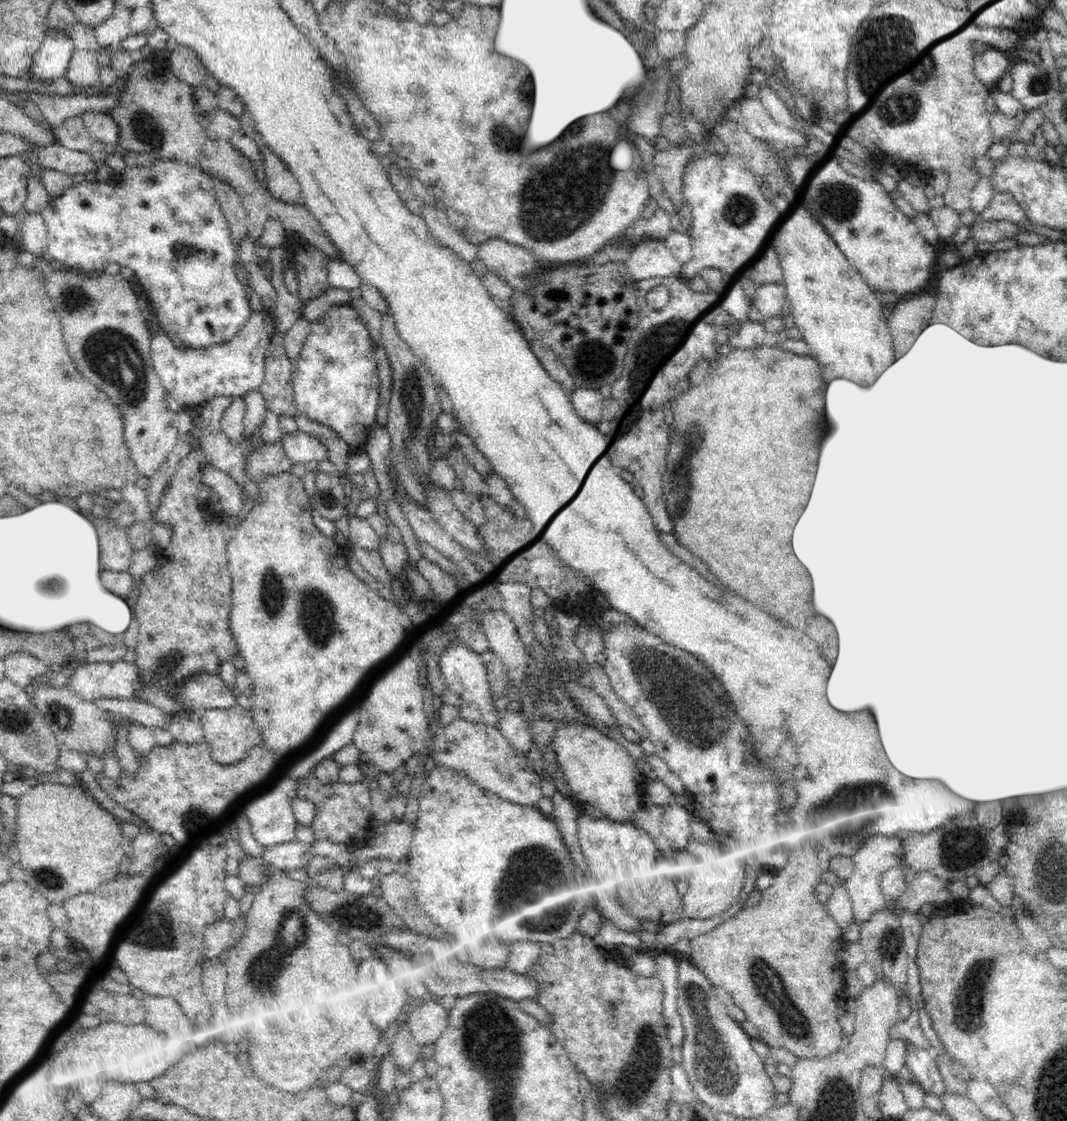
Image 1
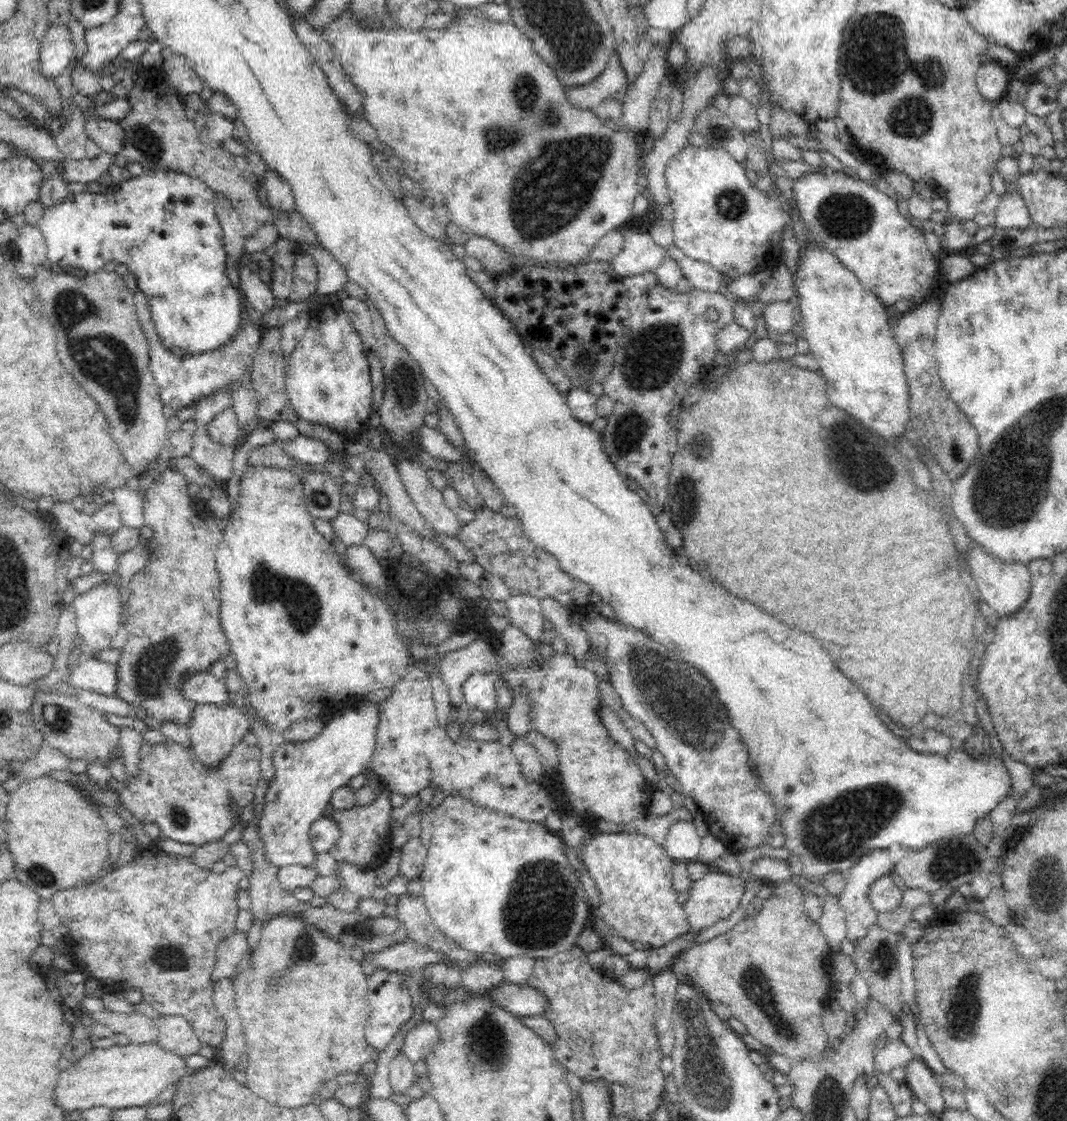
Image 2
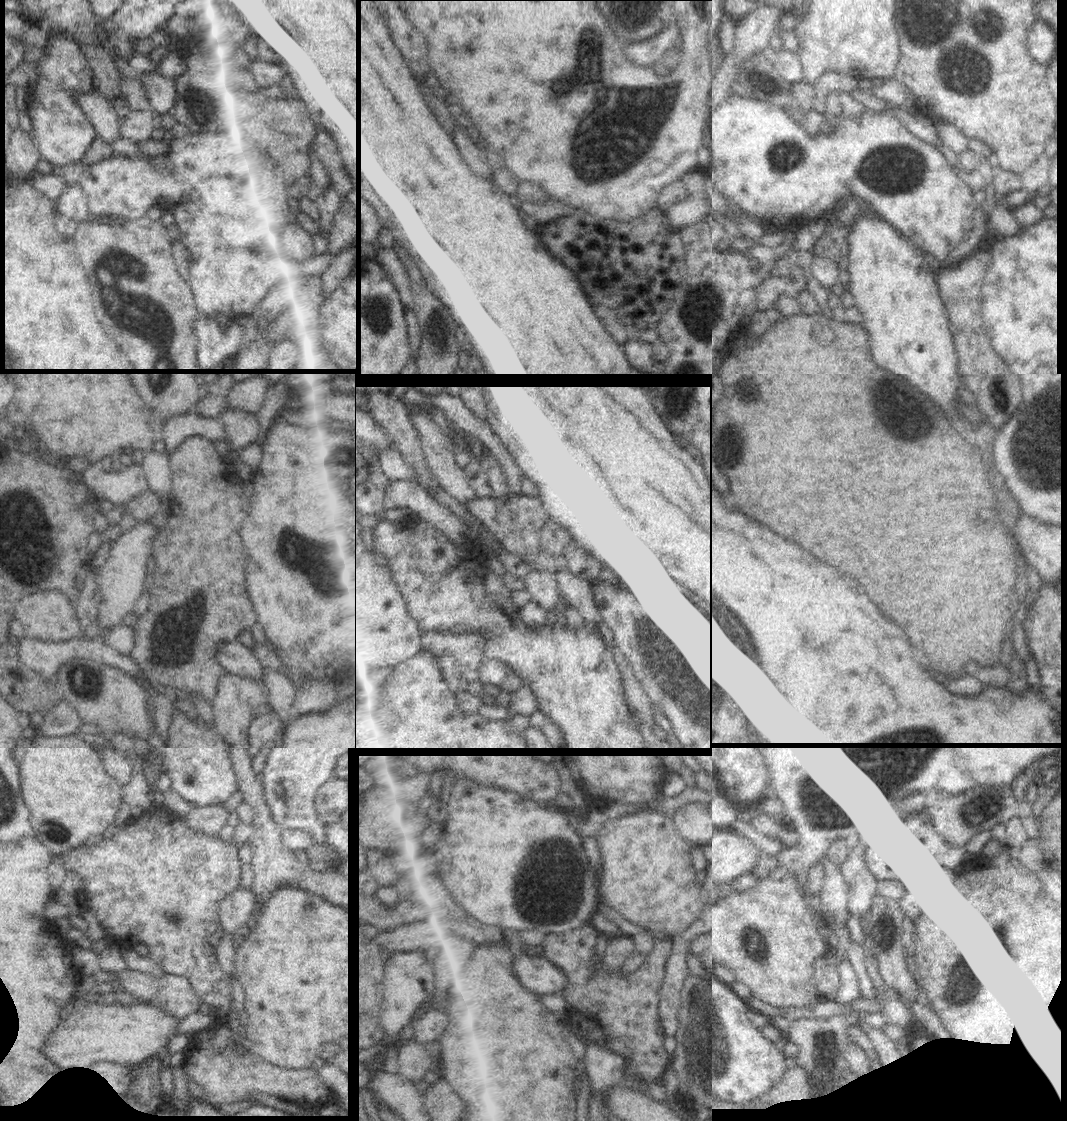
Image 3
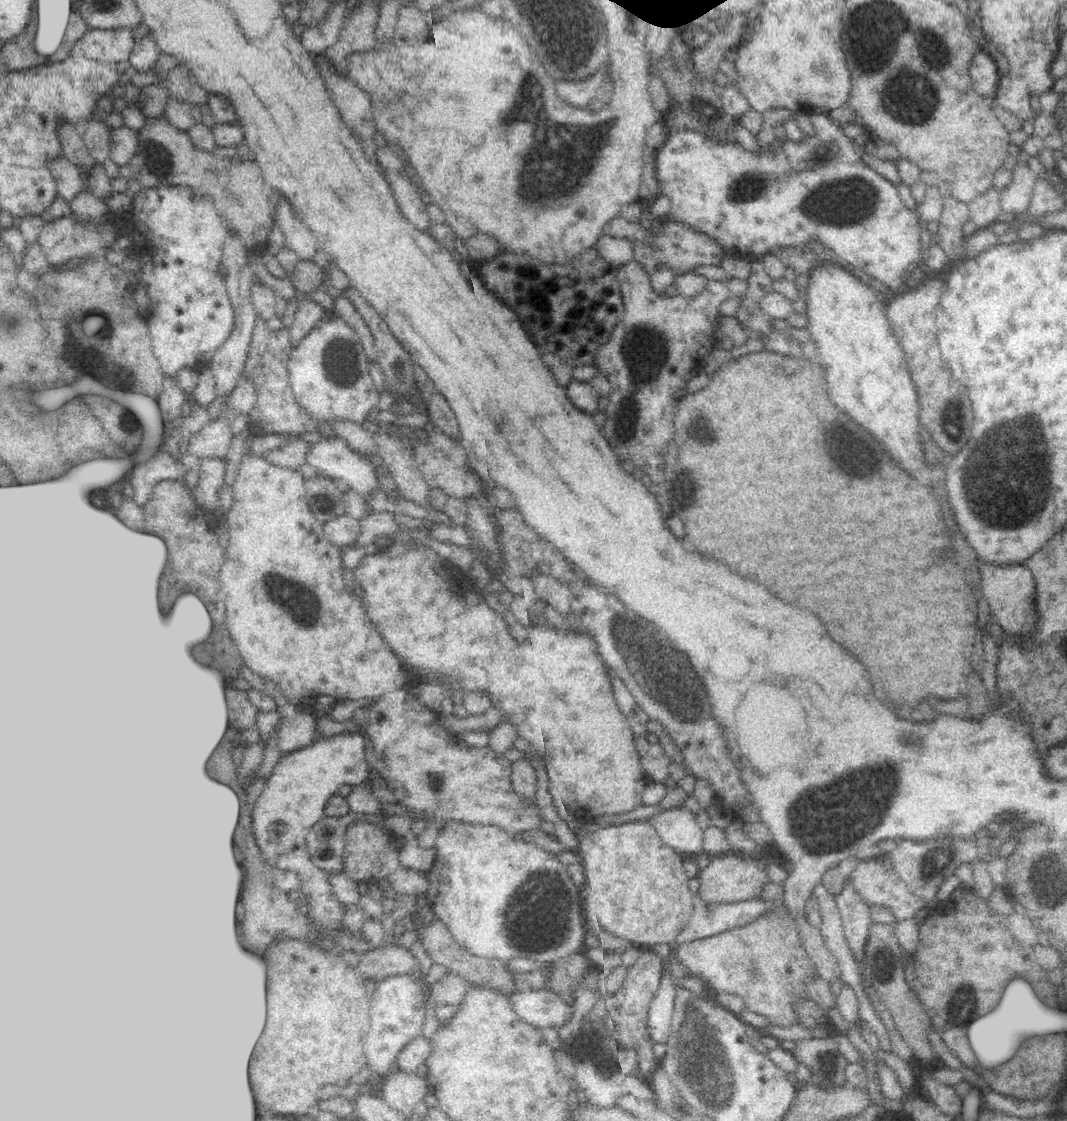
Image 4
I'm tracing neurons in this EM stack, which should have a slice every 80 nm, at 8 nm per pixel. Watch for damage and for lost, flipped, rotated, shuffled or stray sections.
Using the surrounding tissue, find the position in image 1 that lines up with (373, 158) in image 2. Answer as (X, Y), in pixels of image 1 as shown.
(381, 156)

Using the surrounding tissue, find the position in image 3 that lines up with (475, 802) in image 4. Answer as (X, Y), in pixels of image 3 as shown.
(488, 769)

